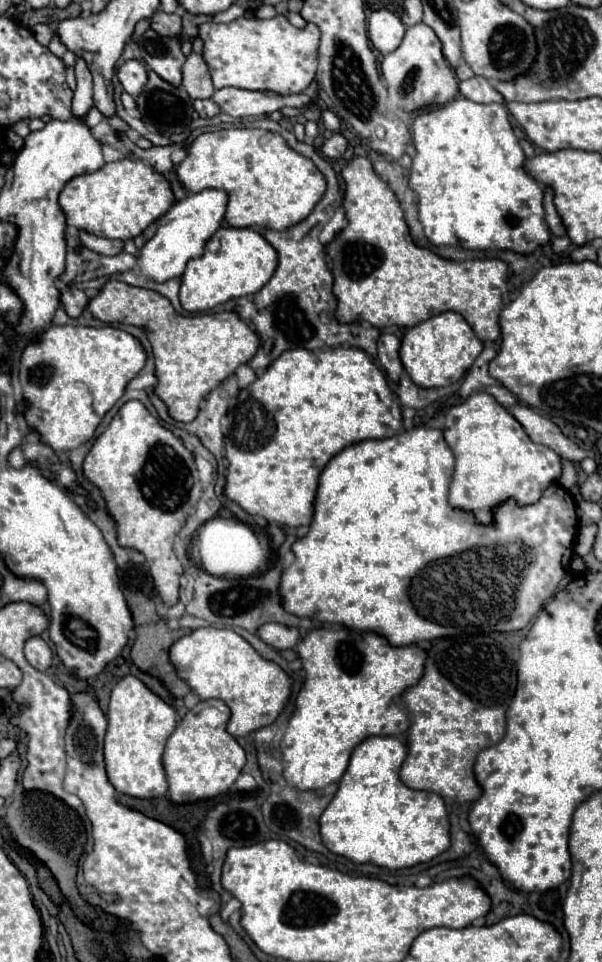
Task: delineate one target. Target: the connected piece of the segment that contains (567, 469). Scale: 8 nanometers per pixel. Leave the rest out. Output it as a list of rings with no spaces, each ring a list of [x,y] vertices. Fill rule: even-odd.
[[[561,459],[561,477],[559,477],[559,485],[565,489],[571,489],[577,485],[577,469],[569,459]]]

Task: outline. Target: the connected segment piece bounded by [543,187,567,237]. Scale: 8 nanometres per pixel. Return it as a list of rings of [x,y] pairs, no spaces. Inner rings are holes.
[[[545,187],[543,191],[545,191],[545,221],[547,221],[549,229],[551,229],[551,233],[553,233],[555,237],[561,237],[561,235],[567,233],[567,229],[565,229],[565,225],[563,225],[559,213],[557,213],[557,209],[555,209],[555,203],[553,203],[553,195],[555,195],[555,193],[553,193],[551,187]]]

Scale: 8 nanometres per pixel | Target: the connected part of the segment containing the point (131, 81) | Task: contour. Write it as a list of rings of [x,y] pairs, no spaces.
[[[131,59],[131,61],[125,61],[117,69],[117,79],[129,95],[137,97],[145,85],[145,81],[147,81],[147,71],[137,59]]]

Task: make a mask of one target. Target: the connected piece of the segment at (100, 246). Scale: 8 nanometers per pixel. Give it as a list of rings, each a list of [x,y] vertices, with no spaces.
[[[79,231],[79,239],[85,247],[89,247],[91,251],[97,251],[101,255],[117,255],[123,249],[123,241],[97,237],[97,235],[91,235],[87,231]]]

